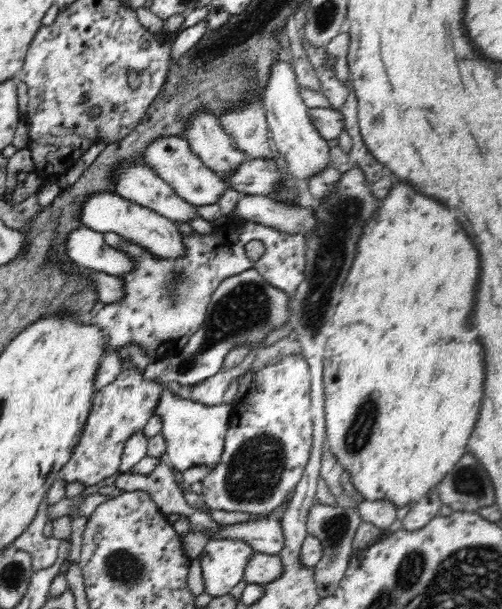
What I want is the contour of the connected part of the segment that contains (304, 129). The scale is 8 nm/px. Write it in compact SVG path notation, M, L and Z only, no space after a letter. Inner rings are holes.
M274 59L269 66L263 88L263 108L272 146L281 158L285 172L292 177L306 178L323 169L330 162L326 141L318 134L308 119L308 108L300 94L294 69L280 59Z

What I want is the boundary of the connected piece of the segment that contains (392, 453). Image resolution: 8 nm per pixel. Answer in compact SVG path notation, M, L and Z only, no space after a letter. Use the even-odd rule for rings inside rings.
M396 182L387 197L381 200L376 216L368 220L358 240L358 254L344 282L346 296L335 310L334 326L327 338L323 358L321 381L324 389L325 444L328 453L348 475L348 481L362 501L386 501L394 505L396 510L407 506L412 508L422 498L435 491L467 453L467 444L480 410L485 377L481 344L466 328L468 310L472 308L474 298L476 274L478 274L476 250L472 248L470 240L460 230L460 226L452 220L450 212L438 202L420 196L409 184Z

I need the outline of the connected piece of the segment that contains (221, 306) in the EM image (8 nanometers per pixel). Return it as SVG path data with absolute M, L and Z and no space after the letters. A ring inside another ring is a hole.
M255 268L245 270L244 272L233 274L232 276L222 279L218 286L214 289L211 299L207 304L207 313L204 322L200 325L200 328L188 339L186 346L182 347L182 350L177 355L168 356L167 358L160 358L159 360L151 360L141 372L143 380L146 382L155 382L156 384L162 384L166 386L168 382L178 382L182 385L196 385L197 382L205 381L206 378L210 378L214 373L218 373L225 354L232 348L232 346L238 343L252 343L254 345L254 351L257 346L255 344L269 331L272 330L277 324L284 321L290 321L290 307L287 306L287 296L277 288L274 288Z

